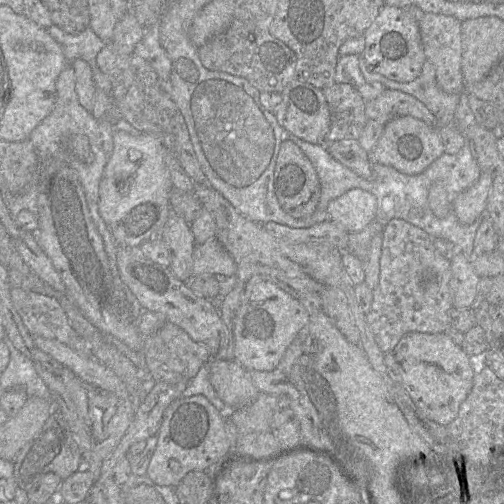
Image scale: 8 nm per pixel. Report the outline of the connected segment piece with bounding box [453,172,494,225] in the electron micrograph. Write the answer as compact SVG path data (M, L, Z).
M482 173L477 182L460 192L453 201L453 210L463 224L472 224L485 215L487 198L493 183L493 176Z

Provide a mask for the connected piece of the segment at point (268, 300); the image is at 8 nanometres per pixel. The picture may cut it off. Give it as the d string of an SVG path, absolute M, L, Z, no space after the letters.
M270 281L257 282L248 301L239 307L234 318L234 360L248 371L274 370L309 321L310 315L299 300Z

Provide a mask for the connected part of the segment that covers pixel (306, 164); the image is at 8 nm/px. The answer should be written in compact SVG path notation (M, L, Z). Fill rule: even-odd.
M291 140L281 143L273 173L273 187L282 209L296 218L308 217L317 209L321 186L317 172L297 144Z

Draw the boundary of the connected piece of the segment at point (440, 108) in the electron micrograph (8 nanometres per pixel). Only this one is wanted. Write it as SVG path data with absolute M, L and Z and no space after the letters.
M363 57L359 58L360 69L366 82L379 82L385 88L398 90L412 95L421 101L435 116L437 128L441 126L455 125L455 111L459 103L460 95L447 94L437 85L433 65L426 61L421 74L411 82L398 82L385 76L370 72Z

